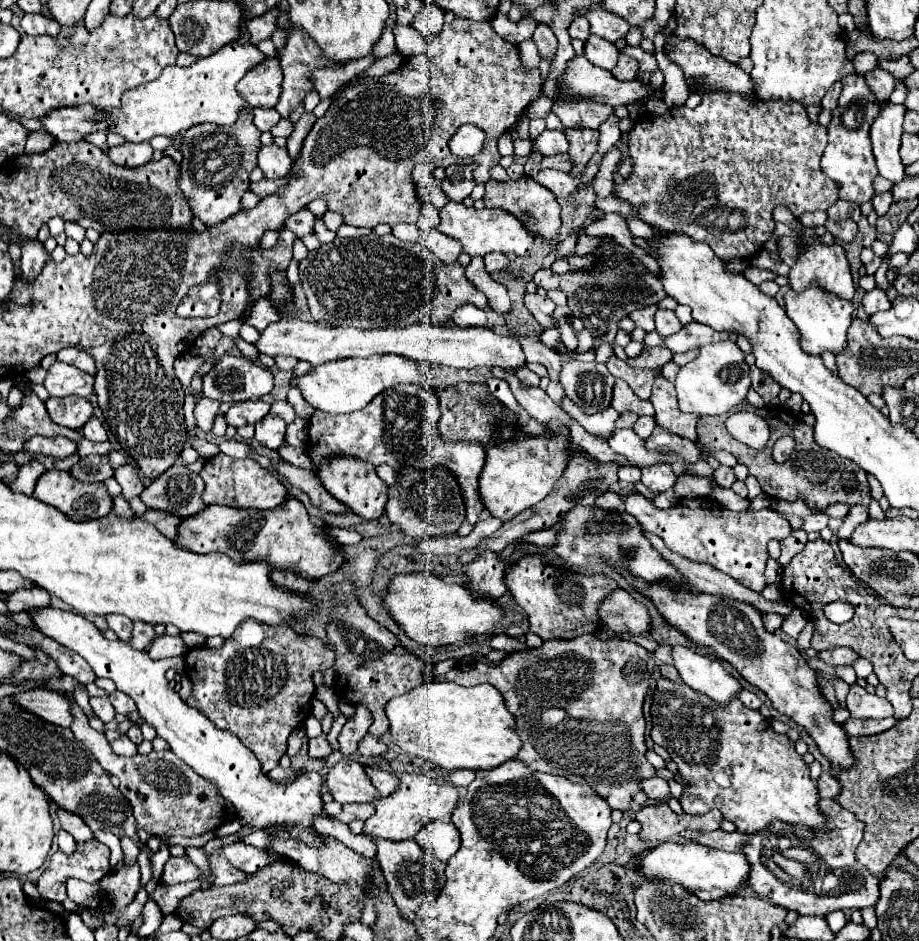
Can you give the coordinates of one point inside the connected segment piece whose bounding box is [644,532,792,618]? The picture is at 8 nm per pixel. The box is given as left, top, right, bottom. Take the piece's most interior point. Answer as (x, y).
(704, 578)

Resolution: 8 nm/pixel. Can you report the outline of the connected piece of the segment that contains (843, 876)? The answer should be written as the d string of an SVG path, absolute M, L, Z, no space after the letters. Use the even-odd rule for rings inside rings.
M820 800L820 810L828 816L828 824L822 832L774 822L768 830L750 836L750 844L742 850L752 866L748 886L772 904L808 916L826 916L834 910L854 912L876 906L876 900L880 898L880 880L854 858L854 850L862 840L864 824L860 824L852 812L840 808L836 800ZM784 836L792 840L794 848L808 850L810 856L804 858L804 862L786 858L778 848L778 840Z

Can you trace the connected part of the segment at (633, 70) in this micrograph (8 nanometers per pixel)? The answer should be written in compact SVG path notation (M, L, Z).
M622 54L620 60L618 60L618 66L612 70L612 74L614 74L618 80L634 80L636 74L638 74L638 68L640 68L638 60Z

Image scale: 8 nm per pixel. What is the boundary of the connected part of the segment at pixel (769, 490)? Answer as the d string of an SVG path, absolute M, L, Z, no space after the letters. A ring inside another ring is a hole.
M764 406L758 412L770 424L770 442L764 450L754 450L742 442L736 442L724 428L724 414L700 418L698 442L704 444L708 450L728 450L730 454L734 454L740 464L748 466L750 474L760 482L762 490L768 496L782 498L786 502L794 502L798 492L804 492L804 496L806 496L804 502L812 510L824 510L836 502L842 502L848 506L854 506L854 504L868 506L870 488L868 488L868 480L864 476L864 470L858 464L852 464L850 460L844 460L844 458L836 456L834 452L820 448L816 444L816 440L812 440L812 426L808 426L798 416L792 416L790 410L780 408L780 406L774 406L774 408ZM780 436L792 436L796 440L796 450L792 452L790 460L784 464L776 464L772 460L772 444L774 444L774 438L780 438Z

